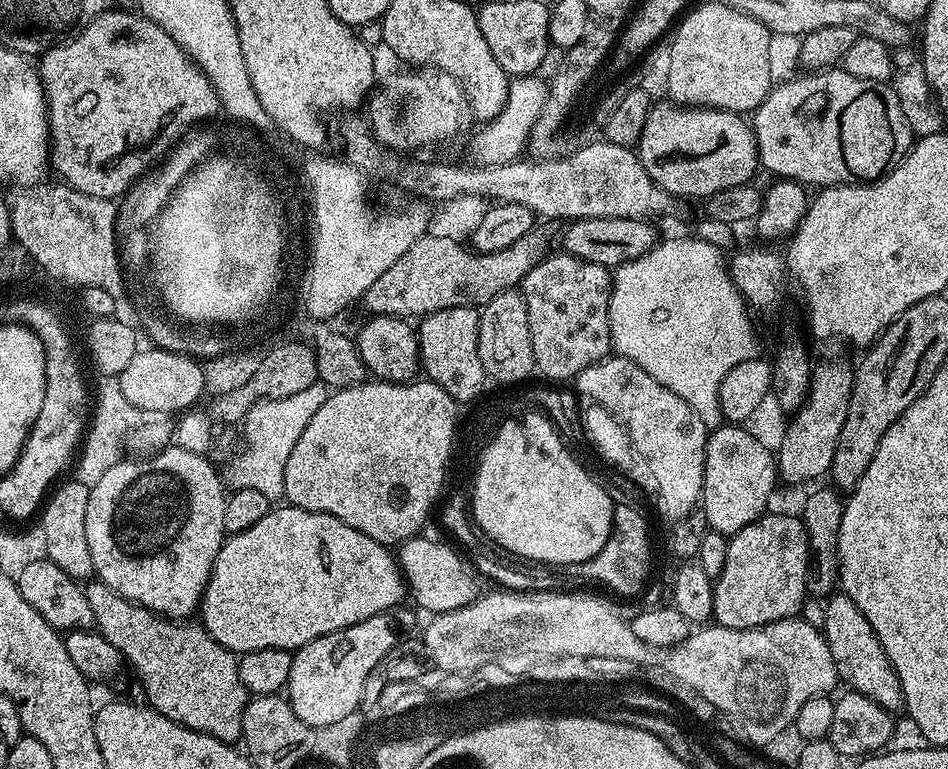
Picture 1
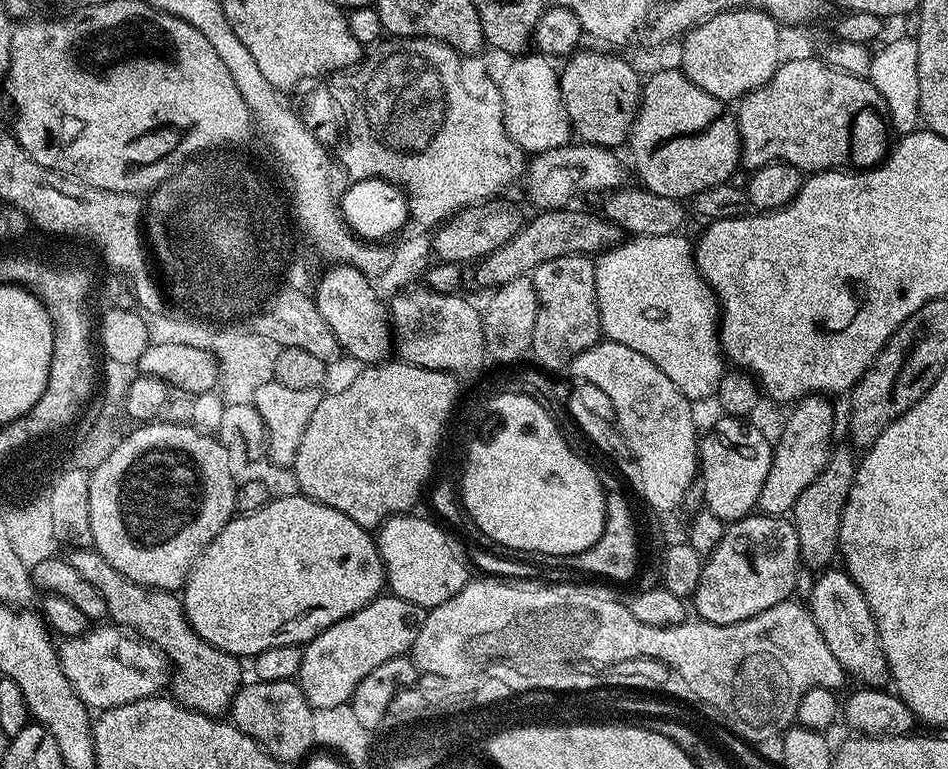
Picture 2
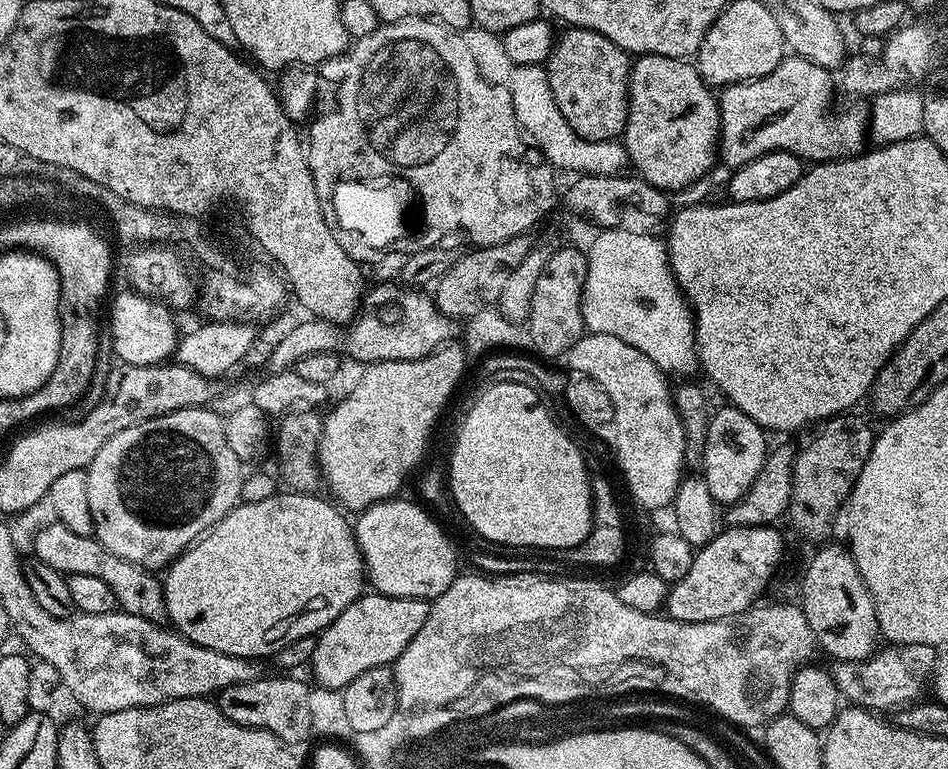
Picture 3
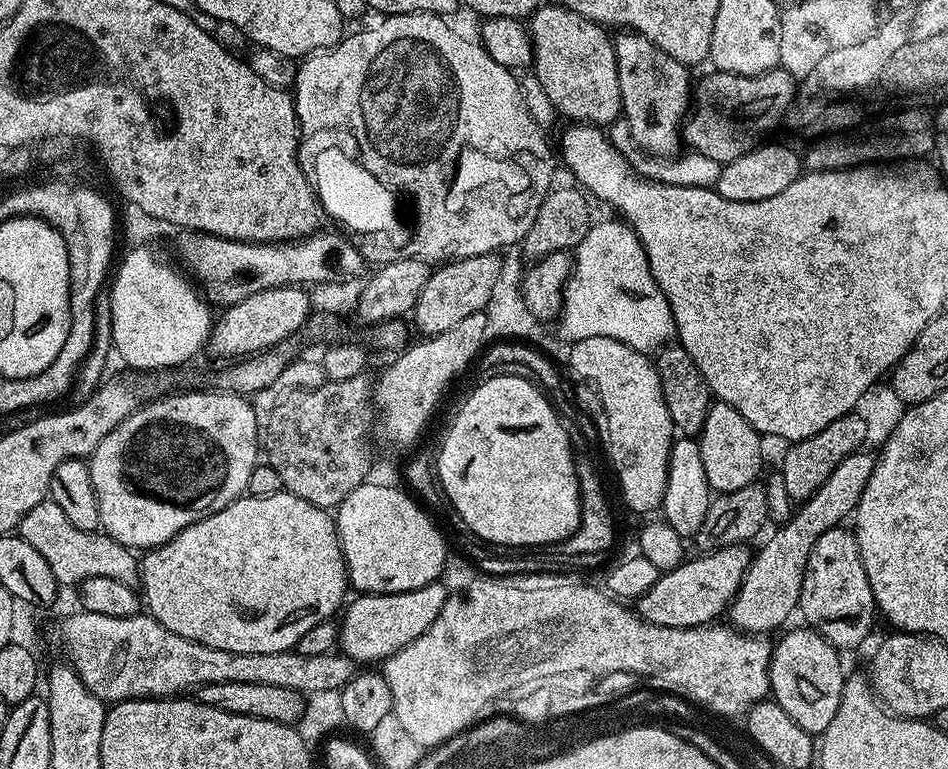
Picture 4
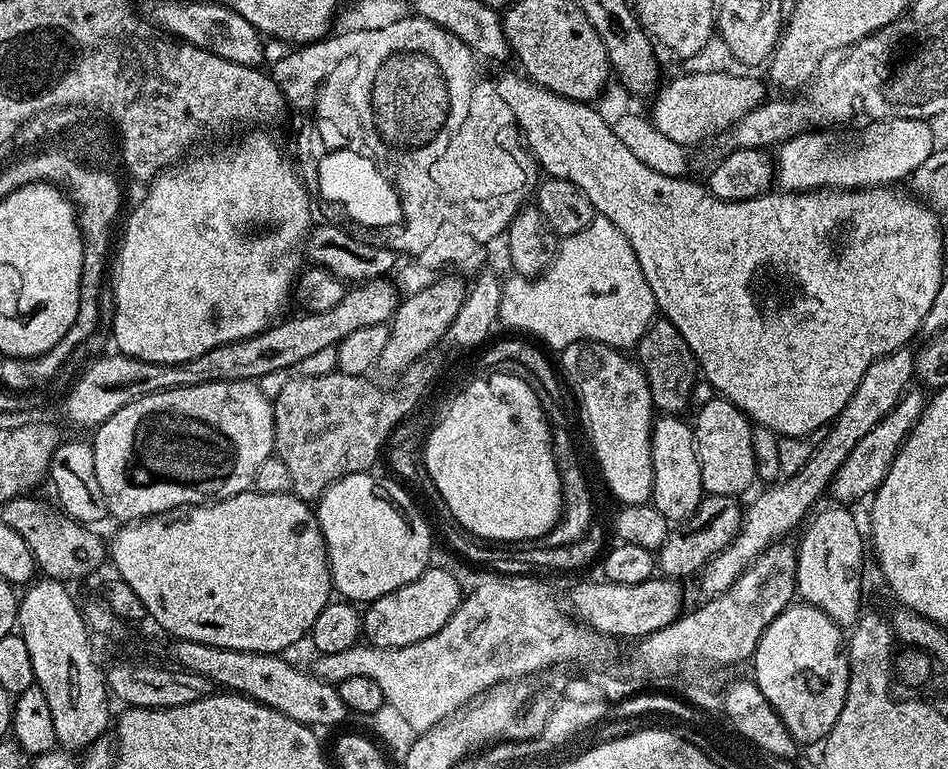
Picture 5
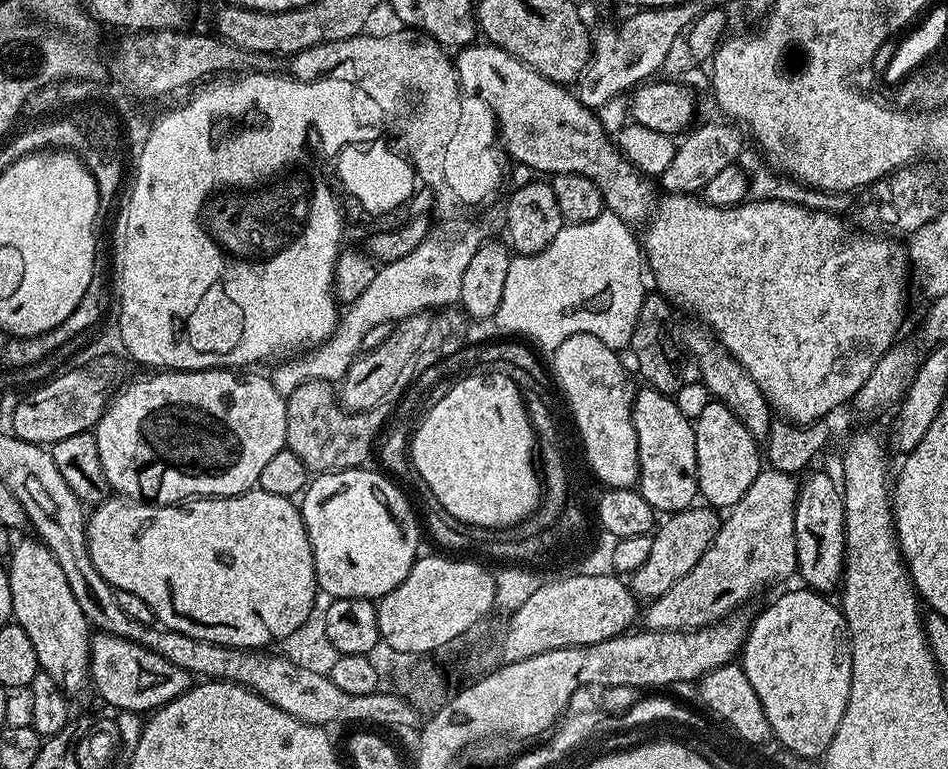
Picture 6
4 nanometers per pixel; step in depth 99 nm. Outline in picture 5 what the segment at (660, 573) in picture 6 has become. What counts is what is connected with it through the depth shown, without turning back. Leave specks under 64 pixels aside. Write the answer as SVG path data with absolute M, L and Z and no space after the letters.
M709 496L694 510L694 514L668 533L666 542L658 549L658 568L665 577L695 577L712 557L719 554L740 533L742 504L735 496Z

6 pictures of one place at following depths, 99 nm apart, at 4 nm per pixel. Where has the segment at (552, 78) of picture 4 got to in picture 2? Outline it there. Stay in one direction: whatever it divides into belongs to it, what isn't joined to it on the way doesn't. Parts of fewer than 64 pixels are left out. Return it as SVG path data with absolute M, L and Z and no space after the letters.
M577 50L563 61L559 69L562 102L566 106L566 114L572 123L573 133L583 143L596 144L599 148L619 149L632 134L636 121L636 112L640 109L640 89L642 76L636 73L632 64L627 64L620 56L611 56L608 52L584 52Z

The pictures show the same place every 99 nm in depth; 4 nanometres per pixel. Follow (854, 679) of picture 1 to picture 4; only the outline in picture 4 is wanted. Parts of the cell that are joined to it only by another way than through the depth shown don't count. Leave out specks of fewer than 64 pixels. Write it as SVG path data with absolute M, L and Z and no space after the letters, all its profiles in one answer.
M837 526L826 530L818 542L814 542L814 550L810 550L810 562L806 562L806 574L802 578L802 594L800 595L799 615L804 615L803 623L815 628L817 634L826 638L838 650L856 648L872 632L872 623L878 620L876 599L870 590L870 582L866 578L866 570L862 566L862 558L858 550L855 531L847 527Z

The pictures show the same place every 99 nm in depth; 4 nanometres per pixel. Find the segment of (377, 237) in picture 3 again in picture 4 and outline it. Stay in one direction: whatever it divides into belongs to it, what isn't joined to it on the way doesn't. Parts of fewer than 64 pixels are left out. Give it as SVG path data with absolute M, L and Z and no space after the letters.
M332 149L323 151L316 161L313 174L314 187L321 207L327 217L331 216L355 232L388 232L399 235L402 228L395 193L374 181L372 174L364 170L357 160Z

